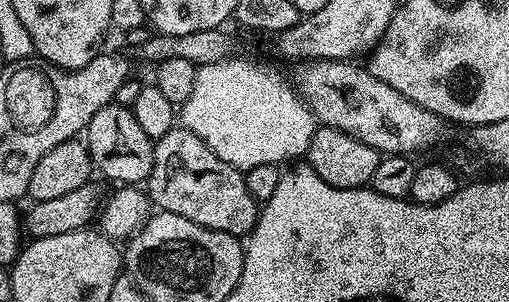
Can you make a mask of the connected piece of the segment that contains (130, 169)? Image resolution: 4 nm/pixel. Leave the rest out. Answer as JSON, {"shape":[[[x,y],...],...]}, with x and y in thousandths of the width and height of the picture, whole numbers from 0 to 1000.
{"shape":[[[220,344],[187,368],[171,417],[171,483],[189,570],[230,599],[222,606],[285,606],[301,550],[303,457],[273,421],[259,358]]]}

